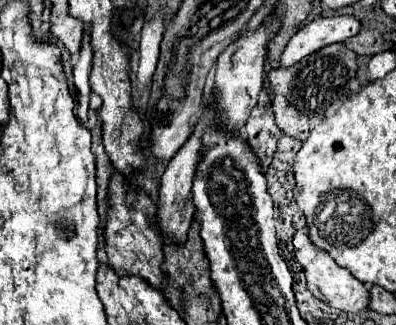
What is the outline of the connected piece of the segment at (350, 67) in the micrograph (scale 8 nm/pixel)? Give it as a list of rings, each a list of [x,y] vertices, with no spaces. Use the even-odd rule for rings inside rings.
[[[344,42],[324,46],[290,68],[274,68],[274,72],[270,70],[266,82],[274,90],[272,110],[280,130],[298,140],[306,140],[310,122],[314,118],[322,118],[328,108],[338,106],[350,94],[350,80],[356,78],[356,72],[358,54],[350,52]]]

